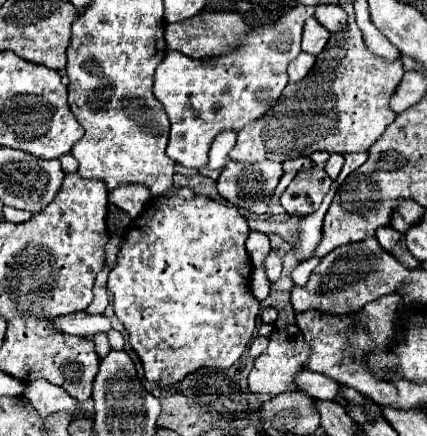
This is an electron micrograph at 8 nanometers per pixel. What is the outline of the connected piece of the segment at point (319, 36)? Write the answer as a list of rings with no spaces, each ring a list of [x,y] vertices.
[[[315,17],[307,19],[303,29],[303,51],[311,55],[319,55],[327,45],[327,39],[329,39],[329,31]]]

